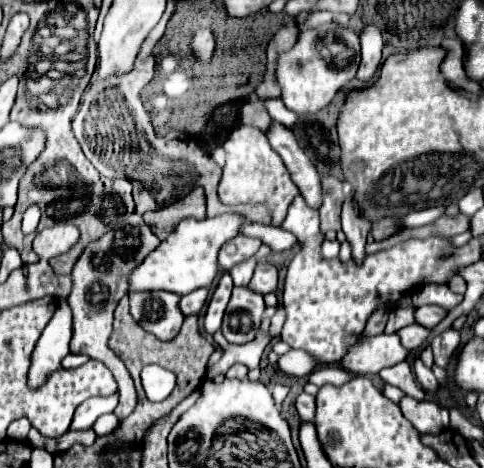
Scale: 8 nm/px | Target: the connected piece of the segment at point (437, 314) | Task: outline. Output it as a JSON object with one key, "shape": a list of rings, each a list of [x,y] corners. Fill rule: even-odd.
{"shape":[[[419,306],[415,308],[415,322],[423,328],[433,328],[445,318],[445,310],[439,306]]]}

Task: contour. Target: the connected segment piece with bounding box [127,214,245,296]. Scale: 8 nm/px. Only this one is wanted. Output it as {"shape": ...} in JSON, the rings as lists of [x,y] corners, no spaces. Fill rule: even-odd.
{"shape":[[[221,214],[215,218],[185,218],[181,220],[175,230],[153,250],[145,256],[145,260],[131,270],[129,274],[129,292],[153,292],[153,290],[167,290],[179,296],[189,294],[201,286],[209,288],[213,278],[217,276],[217,252],[219,248],[239,234],[239,228],[245,220],[237,214]]]}

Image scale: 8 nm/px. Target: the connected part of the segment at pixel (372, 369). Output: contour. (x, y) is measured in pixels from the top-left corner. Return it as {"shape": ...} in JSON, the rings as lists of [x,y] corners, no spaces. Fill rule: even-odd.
{"shape":[[[359,334],[357,340],[345,350],[339,366],[351,374],[373,376],[387,366],[395,366],[403,362],[407,350],[401,346],[397,334],[377,334],[377,336],[363,336]]]}

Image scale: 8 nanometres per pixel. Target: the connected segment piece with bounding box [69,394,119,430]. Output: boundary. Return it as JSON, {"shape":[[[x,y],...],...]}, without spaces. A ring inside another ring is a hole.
{"shape":[[[119,395],[109,397],[93,397],[80,404],[75,410],[73,422],[69,430],[87,430],[92,427],[95,420],[105,413],[114,411],[119,402]]]}

